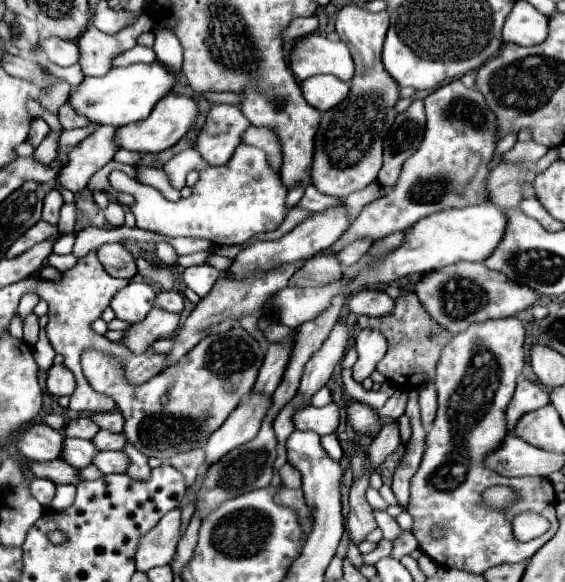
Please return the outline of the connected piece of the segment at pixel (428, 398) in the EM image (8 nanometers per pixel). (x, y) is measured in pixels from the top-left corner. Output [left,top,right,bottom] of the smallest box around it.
[419,383,437,427]

